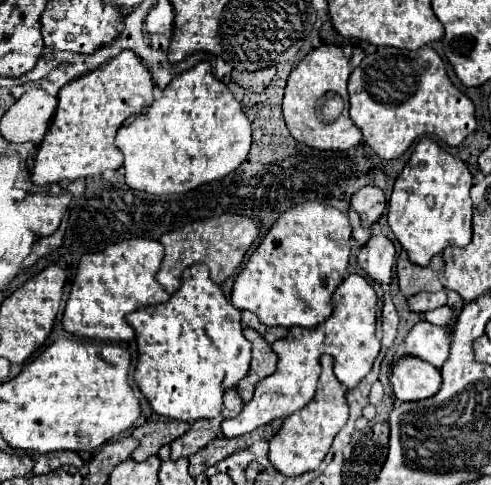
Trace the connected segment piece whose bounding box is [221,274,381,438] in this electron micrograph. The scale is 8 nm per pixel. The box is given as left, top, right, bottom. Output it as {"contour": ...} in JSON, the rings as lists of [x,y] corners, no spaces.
{"contour":[[[349,274],[333,294],[335,312],[331,318],[315,328],[291,328],[289,334],[277,342],[273,342],[273,352],[277,354],[277,370],[263,378],[257,384],[255,396],[245,408],[235,416],[227,418],[221,424],[221,430],[227,438],[243,436],[253,432],[259,426],[269,424],[275,418],[287,418],[293,412],[301,410],[315,394],[317,378],[321,372],[319,358],[327,354],[334,359],[334,373],[340,383],[347,389],[353,390],[371,370],[381,342],[375,334],[375,312],[377,312],[377,296],[373,286],[359,274]]]}

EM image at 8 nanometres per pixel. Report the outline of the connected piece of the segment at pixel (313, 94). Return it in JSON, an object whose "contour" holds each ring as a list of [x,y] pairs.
{"contour":[[[321,46],[309,52],[289,74],[283,96],[283,118],[291,136],[317,150],[349,150],[361,142],[361,132],[349,118],[349,74],[359,66],[365,52],[357,50],[351,58],[339,46]]]}

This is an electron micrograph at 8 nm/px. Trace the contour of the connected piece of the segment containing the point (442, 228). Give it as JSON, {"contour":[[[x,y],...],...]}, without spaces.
{"contour":[[[431,138],[419,140],[409,164],[395,180],[387,212],[389,228],[413,264],[427,266],[443,248],[471,242],[471,186],[473,176],[461,160],[443,152]]]}

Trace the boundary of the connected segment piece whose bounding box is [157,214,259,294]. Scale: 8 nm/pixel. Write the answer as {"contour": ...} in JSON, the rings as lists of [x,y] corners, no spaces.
{"contour":[[[221,214],[209,220],[197,220],[193,224],[185,224],[175,232],[163,234],[161,244],[165,246],[165,258],[157,274],[157,282],[167,290],[167,294],[173,294],[181,286],[183,270],[191,264],[203,262],[211,270],[211,280],[215,284],[223,284],[241,266],[243,256],[247,254],[257,236],[259,236],[259,220],[243,218],[237,214]]]}

